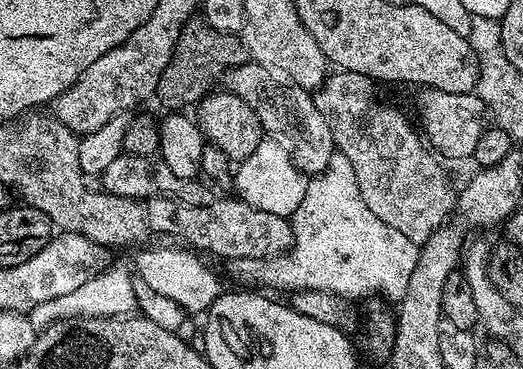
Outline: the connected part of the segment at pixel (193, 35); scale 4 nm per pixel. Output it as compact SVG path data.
M203 19L187 21L182 27L182 35L178 35L174 55L170 63L166 63L162 79L158 79L155 100L160 100L168 111L184 111L187 110L187 105L199 106L200 102L217 88L218 82L228 70L244 64L247 60L249 55L239 36L214 31L214 27L210 27Z

